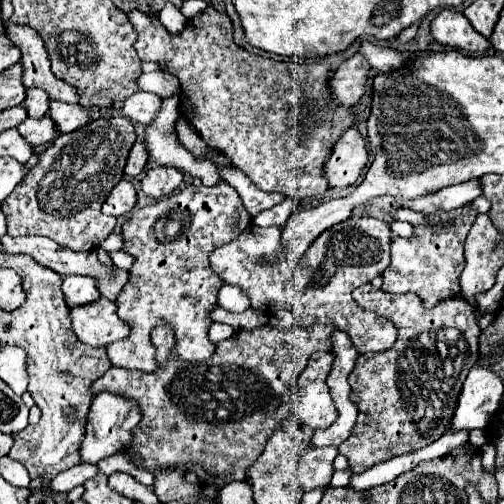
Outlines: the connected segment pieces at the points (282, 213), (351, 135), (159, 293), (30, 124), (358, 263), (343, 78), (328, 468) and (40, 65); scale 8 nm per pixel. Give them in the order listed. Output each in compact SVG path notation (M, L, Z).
M285 198L281 204L277 204L277 206L269 208L269 210L263 210L261 214L257 214L257 216L253 218L253 222L255 222L257 226L279 226L279 228L283 228L285 222L289 220L291 212L293 212L293 206L295 206L293 200Z
M353 126L335 144L325 164L325 178L333 188L349 188L357 182L367 162L369 156L367 156L365 140L359 134L359 130Z
M227 182L213 188L191 184L157 204L143 206L131 214L121 226L121 250L131 254L135 262L129 270L129 282L117 298L117 306L119 316L129 322L133 330L125 340L107 346L113 366L153 372L157 362L149 336L159 320L165 320L175 328L175 354L181 360L199 362L213 354L215 344L207 338L207 330L213 322L209 314L217 304L217 292L225 282L211 270L207 258L211 250L235 240L249 224L251 216L243 208L237 190Z
M47 116L39 118L39 120L27 118L23 124L17 126L17 130L31 146L41 146L41 144L47 144L47 142L53 142L59 134L55 122L49 120Z
M351 216L345 222L339 222L325 230L309 246L307 254L299 260L295 268L295 284L299 290L299 304L291 308L295 314L297 326L307 326L315 322L335 324L339 330L347 332L355 342L359 352L385 352L397 340L397 328L387 318L381 318L375 312L363 310L353 298L351 292L367 284L389 264L389 224L371 216Z
M361 52L353 54L349 60L345 60L329 82L333 100L341 106L357 104L361 100L361 96L365 94L365 84L367 84L369 72L371 72L371 66L369 66L369 62L365 62L365 56L361 56Z
M335 446L311 448L297 460L295 478L301 482L305 492L313 488L325 488L333 474L333 460L338 455Z
M7 20L5 24L9 40L21 50L21 64L23 64L23 84L27 88L35 86L49 94L51 100L61 102L77 102L77 90L69 86L67 82L61 82L53 76L49 66L49 56L45 52L45 46L41 42L41 36L37 30L29 26L21 26L13 20Z

